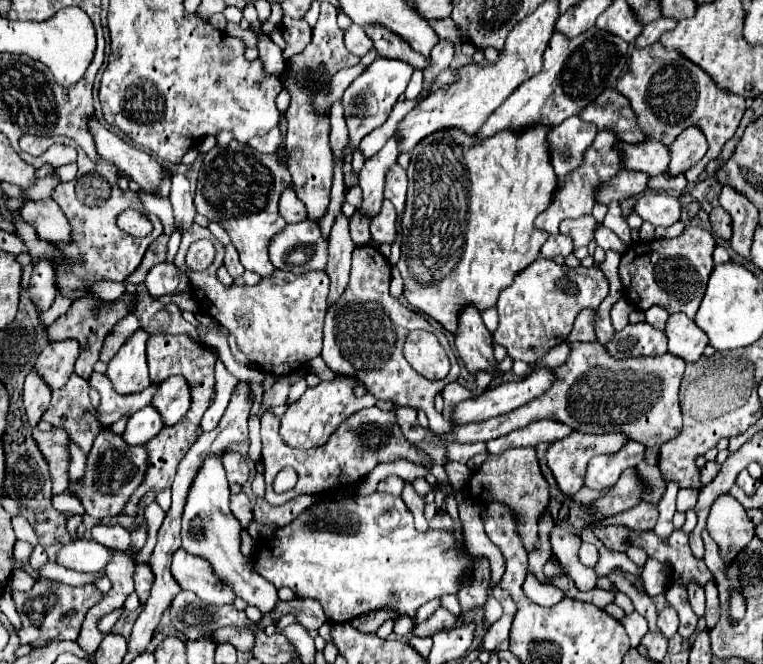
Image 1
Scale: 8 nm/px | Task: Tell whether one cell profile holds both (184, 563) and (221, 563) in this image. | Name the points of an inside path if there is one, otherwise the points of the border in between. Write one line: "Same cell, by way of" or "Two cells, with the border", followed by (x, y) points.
Two cells, with the border (181, 549), (185, 550), (185, 553), (193, 554), (208, 561), (209, 565), (212, 565), (213, 573), (229, 589), (232, 589), (232, 592), (237, 597)

